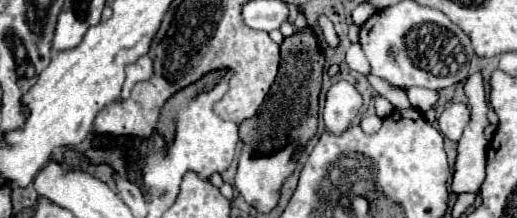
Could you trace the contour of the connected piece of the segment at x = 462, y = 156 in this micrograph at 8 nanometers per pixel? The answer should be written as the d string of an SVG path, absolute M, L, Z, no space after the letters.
M475 72L467 78L463 84L465 96L471 106L471 120L465 126L463 138L459 140L457 148L457 164L455 164L455 174L453 174L453 192L463 194L463 192L477 192L485 180L485 160L487 160L487 140L483 136L485 128L489 126L487 112L489 112L489 102L487 102L487 92L485 92L485 80L481 72Z

